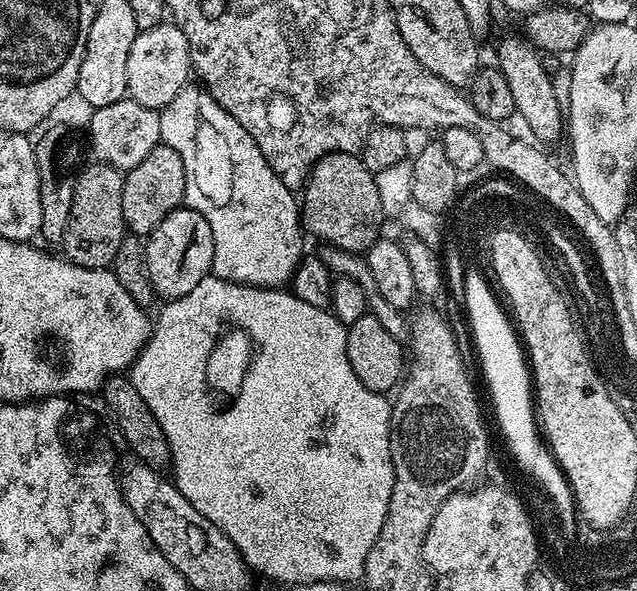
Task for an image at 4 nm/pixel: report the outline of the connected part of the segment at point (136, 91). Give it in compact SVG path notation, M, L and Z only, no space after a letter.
M172 21L155 25L155 29L138 31L131 45L131 53L127 57L128 98L155 112L171 105L171 101L175 101L175 97L191 79L193 58L189 49L190 45L183 29L179 29Z

